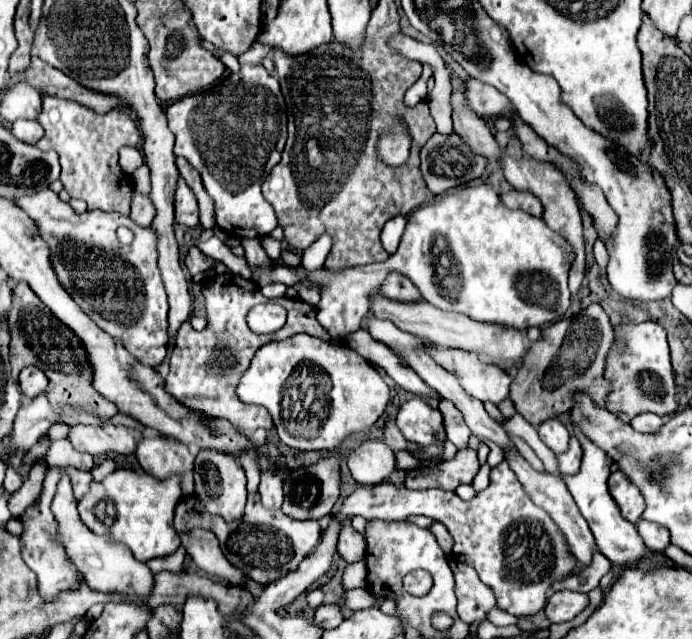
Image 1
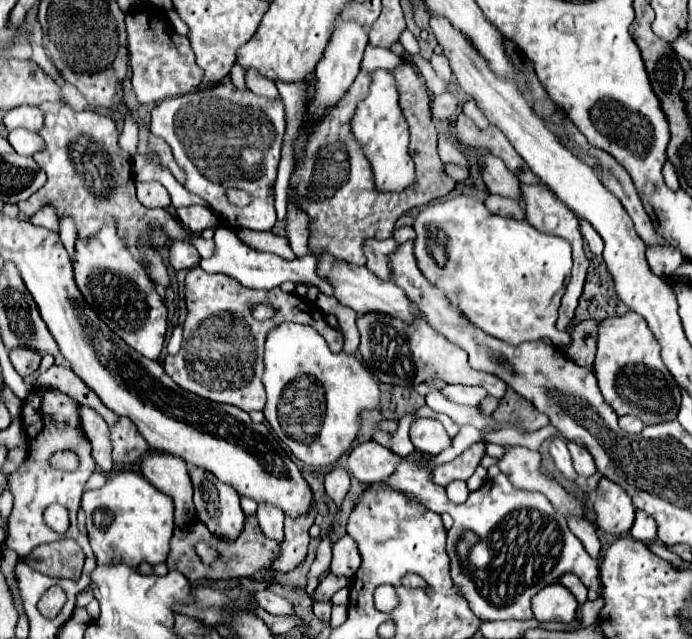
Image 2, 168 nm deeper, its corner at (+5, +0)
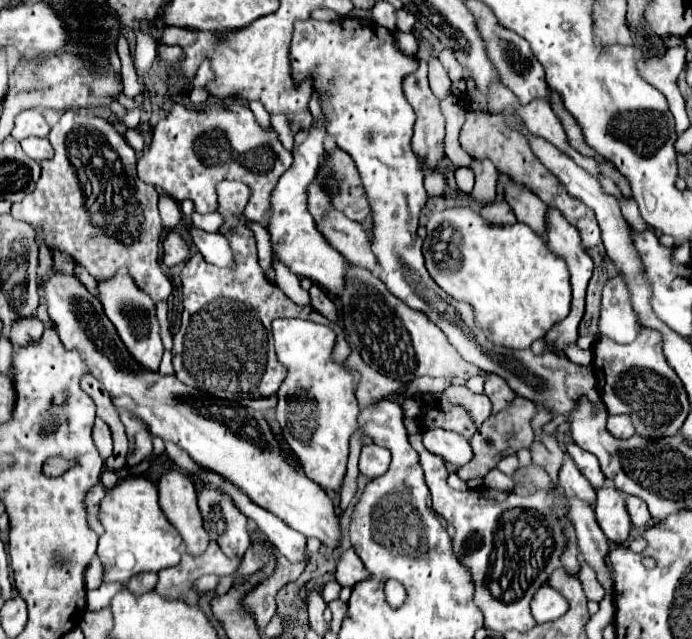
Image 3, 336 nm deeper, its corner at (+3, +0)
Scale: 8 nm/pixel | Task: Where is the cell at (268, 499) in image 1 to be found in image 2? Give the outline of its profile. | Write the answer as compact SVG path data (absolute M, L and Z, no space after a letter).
M259 503L256 516L259 519L261 531L267 537L283 541L283 511L281 509L269 503Z

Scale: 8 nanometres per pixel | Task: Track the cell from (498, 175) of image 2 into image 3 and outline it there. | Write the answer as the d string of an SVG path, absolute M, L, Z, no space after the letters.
M507 183L505 185L505 201L511 205L515 217L519 223L529 225L539 237L545 235L547 231L547 211L549 207L529 189Z

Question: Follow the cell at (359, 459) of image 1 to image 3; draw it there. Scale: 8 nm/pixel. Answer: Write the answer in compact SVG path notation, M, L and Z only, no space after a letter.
M375 443L371 445L365 445L361 449L361 457L359 457L359 471L369 477L369 479L375 479L375 477L381 477L387 467L391 463L391 453L385 449L385 447L379 447Z

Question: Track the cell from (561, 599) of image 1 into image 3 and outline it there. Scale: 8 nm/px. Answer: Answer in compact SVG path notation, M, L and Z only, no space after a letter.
M549 585L539 587L535 597L531 599L531 615L537 623L559 619L561 615L567 613L567 609L569 609L567 599L559 595L555 589L551 589Z

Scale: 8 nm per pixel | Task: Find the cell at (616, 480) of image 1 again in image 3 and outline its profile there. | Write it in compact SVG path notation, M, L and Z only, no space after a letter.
M605 481L605 485L597 489L595 517L609 541L619 545L627 541L631 531L631 519L623 495L615 489L615 485L611 485L611 481Z

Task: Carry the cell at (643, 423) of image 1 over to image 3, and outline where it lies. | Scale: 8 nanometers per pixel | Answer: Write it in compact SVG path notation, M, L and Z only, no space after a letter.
M609 415L607 417L607 431L617 439L629 439L635 435L631 419L627 415Z

